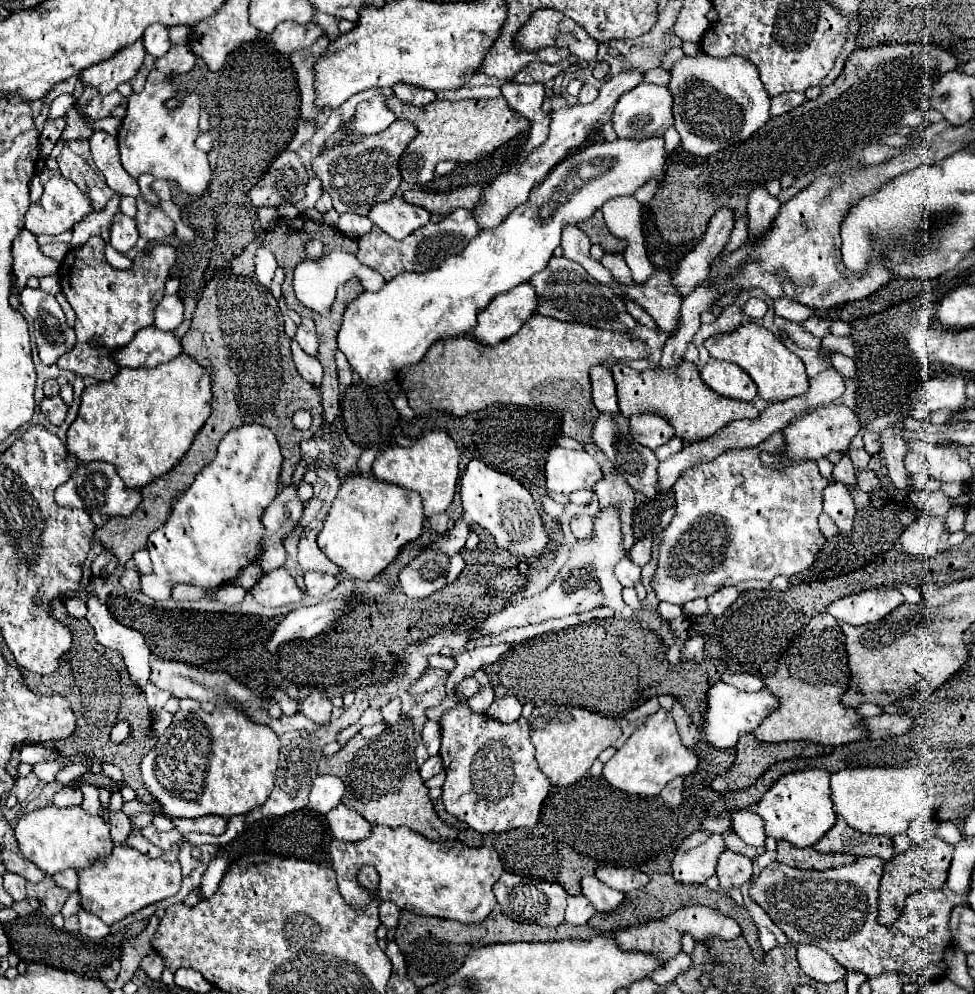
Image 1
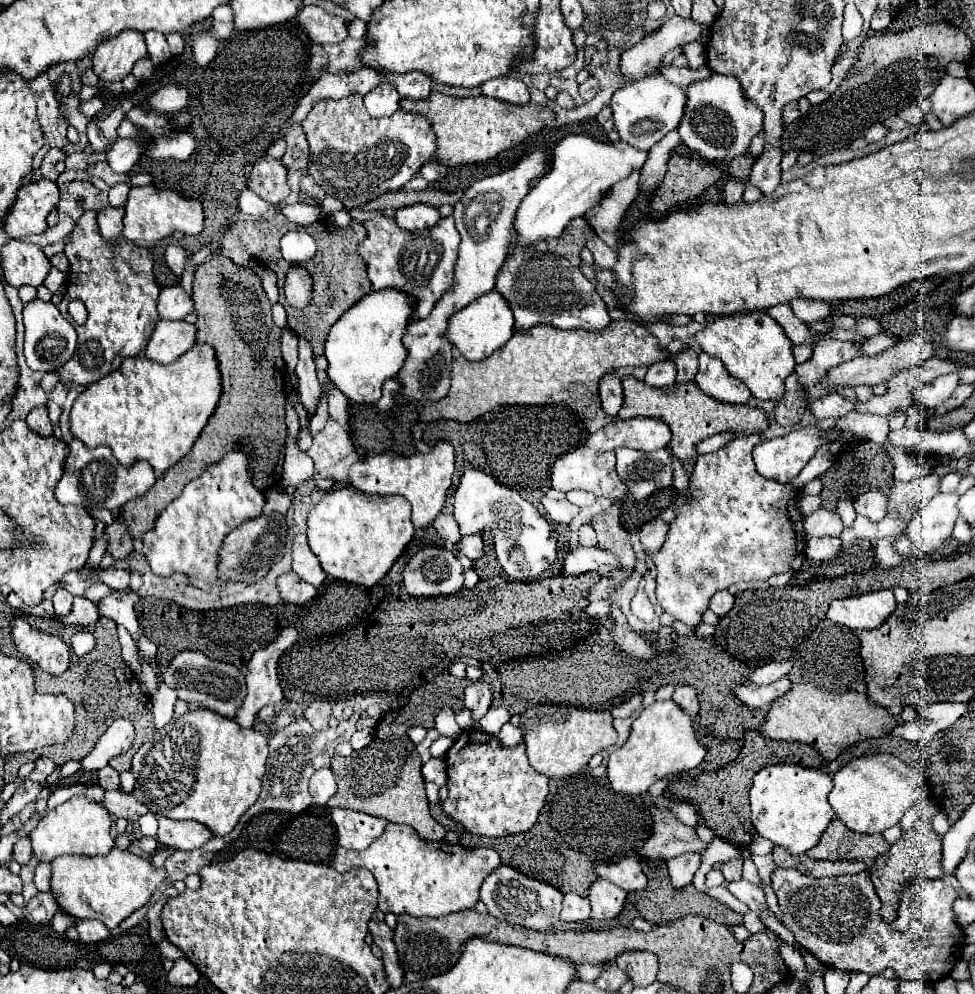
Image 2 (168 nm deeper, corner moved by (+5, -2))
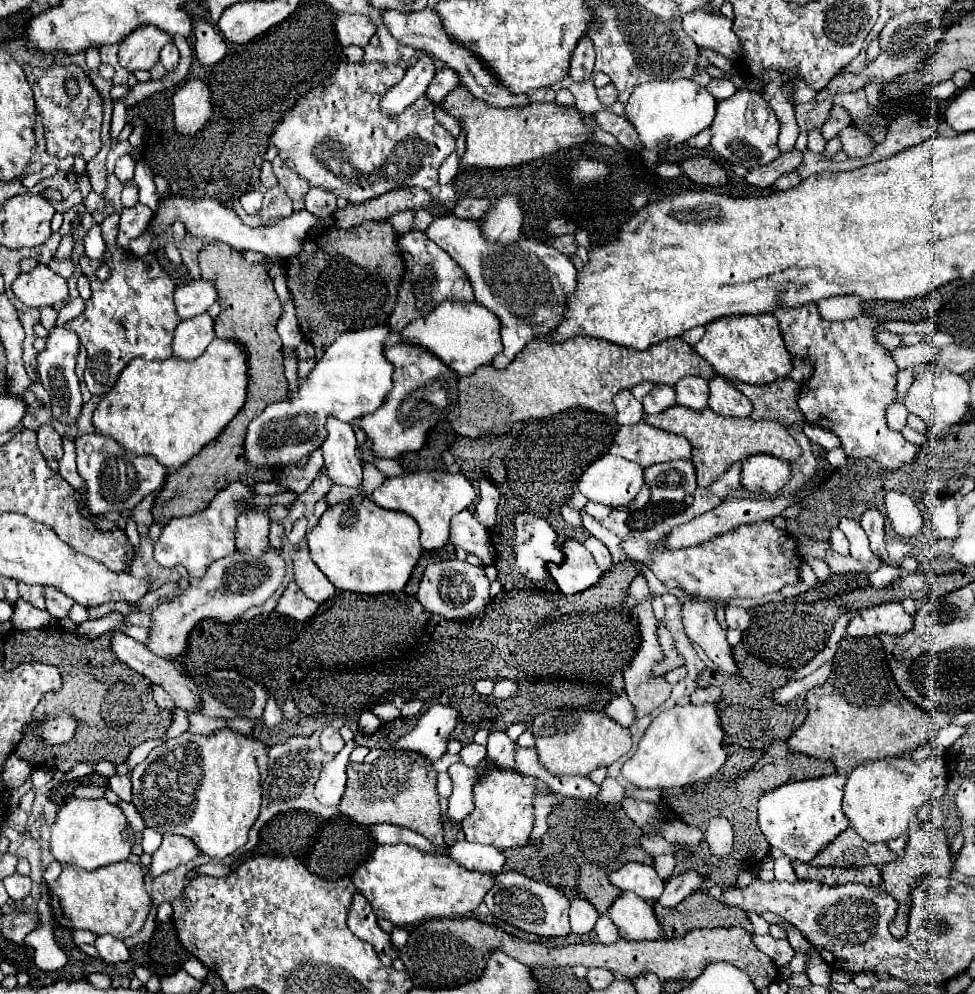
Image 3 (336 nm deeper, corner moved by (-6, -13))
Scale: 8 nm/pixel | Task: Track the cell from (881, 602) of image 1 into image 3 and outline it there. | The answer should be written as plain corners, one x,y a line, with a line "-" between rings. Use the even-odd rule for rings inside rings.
882,603
876,607
862,609
854,619
850,619
846,633
850,637
866,635
902,635
912,629
912,617
904,611
900,603

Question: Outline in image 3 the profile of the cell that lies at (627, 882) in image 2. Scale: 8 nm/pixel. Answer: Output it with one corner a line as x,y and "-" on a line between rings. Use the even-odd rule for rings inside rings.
626,863
610,875
610,883
622,891
632,891
646,901
658,899
664,889
664,881
658,877
656,869
644,863

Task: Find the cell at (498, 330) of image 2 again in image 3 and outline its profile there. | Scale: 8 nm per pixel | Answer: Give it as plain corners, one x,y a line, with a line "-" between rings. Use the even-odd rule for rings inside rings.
446,301
444,305
440,305
440,309
434,309
432,315
422,317
420,321
412,321
412,325
404,329
404,337
406,343
424,345
432,353
436,353
436,357
450,365
458,375
470,375
480,365
490,365
494,357
502,353
500,329
500,319
482,305

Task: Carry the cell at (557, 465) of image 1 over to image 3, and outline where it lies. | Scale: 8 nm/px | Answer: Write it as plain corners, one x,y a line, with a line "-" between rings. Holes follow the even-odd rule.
604,455
594,461
578,479
578,491
590,501
622,509
634,503
642,483
640,465
624,457

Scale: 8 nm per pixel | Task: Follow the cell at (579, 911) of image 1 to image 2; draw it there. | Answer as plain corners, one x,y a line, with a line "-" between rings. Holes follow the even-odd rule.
569,892
565,894
563,898
563,910
561,910
561,920
565,922
583,922
587,920
591,914
591,908
589,908
589,900
575,894
575,892

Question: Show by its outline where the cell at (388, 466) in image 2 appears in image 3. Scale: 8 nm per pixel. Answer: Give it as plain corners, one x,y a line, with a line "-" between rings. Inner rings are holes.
414,471
398,477
388,477
370,497
378,507
404,511
414,517
420,525
420,543
424,549
432,551
444,547
448,541
450,517
464,511
474,501
476,491
470,481
462,473
446,473
446,471

